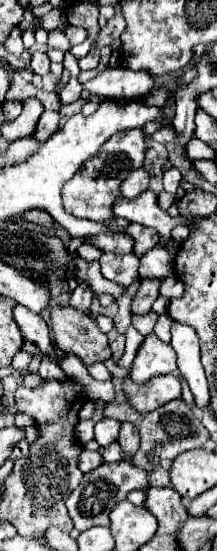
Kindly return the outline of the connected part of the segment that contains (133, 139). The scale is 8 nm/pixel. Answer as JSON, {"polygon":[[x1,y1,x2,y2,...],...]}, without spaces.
{"polygon":[[140,128,120,132,122,136,112,136,100,150,98,156,92,156,82,164,82,168,62,186,64,210,76,218,94,220,94,222,112,222,116,216,112,212,114,202,122,196,120,186,130,172,142,168,144,164,144,134]]}

